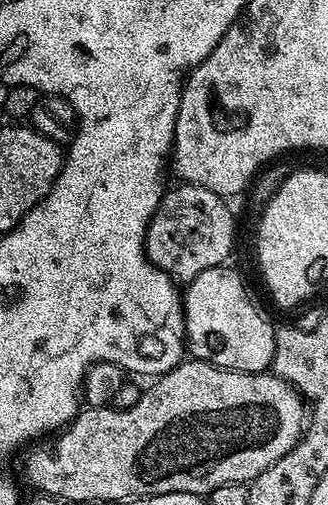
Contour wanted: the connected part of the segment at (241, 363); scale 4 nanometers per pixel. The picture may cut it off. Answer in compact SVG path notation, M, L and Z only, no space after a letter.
M222 265L212 267L208 271L200 271L200 275L196 275L194 280L189 282L184 289L184 300L182 303L182 313L186 317L186 347L189 356L196 361L207 361L213 365L219 365L221 369L235 369L241 373L264 373L273 366L274 363L274 331L275 326L269 325L268 322L262 318L262 313L256 306L250 302L250 297L246 294L246 285L242 282L242 277L234 269L226 269Z

